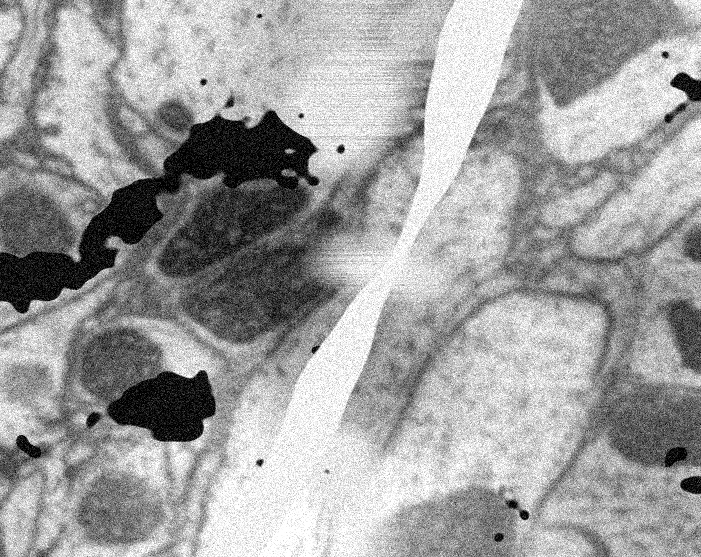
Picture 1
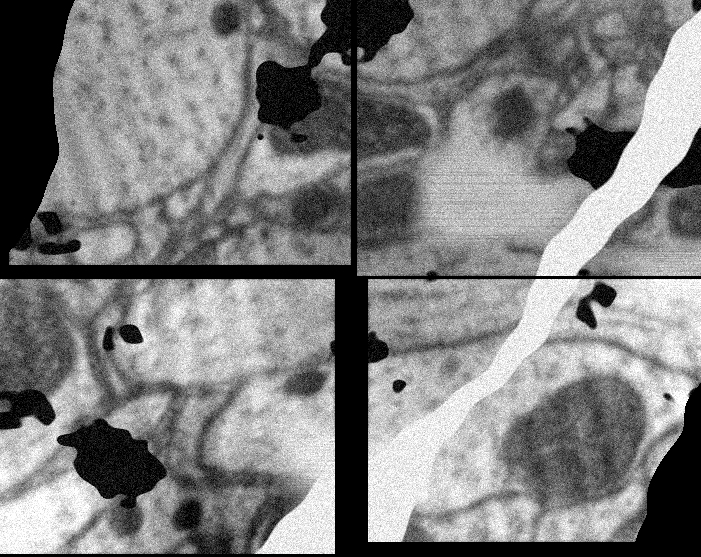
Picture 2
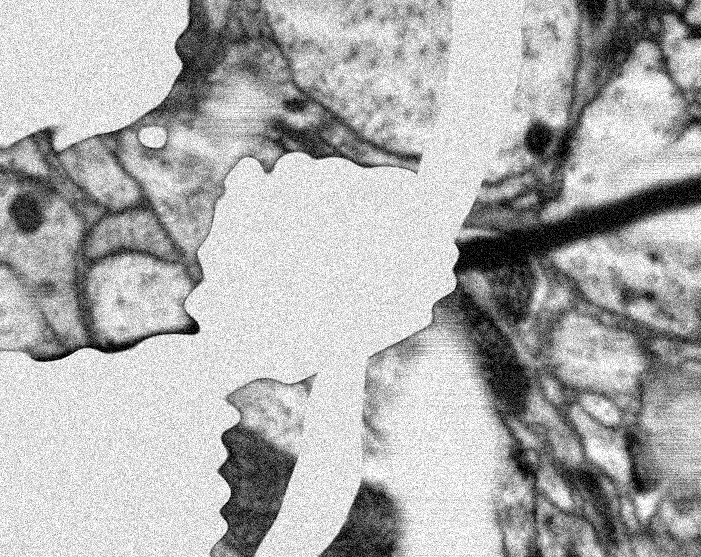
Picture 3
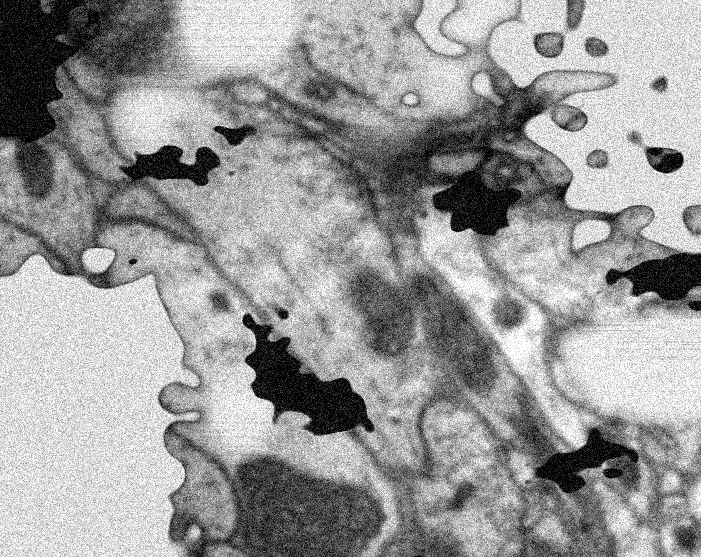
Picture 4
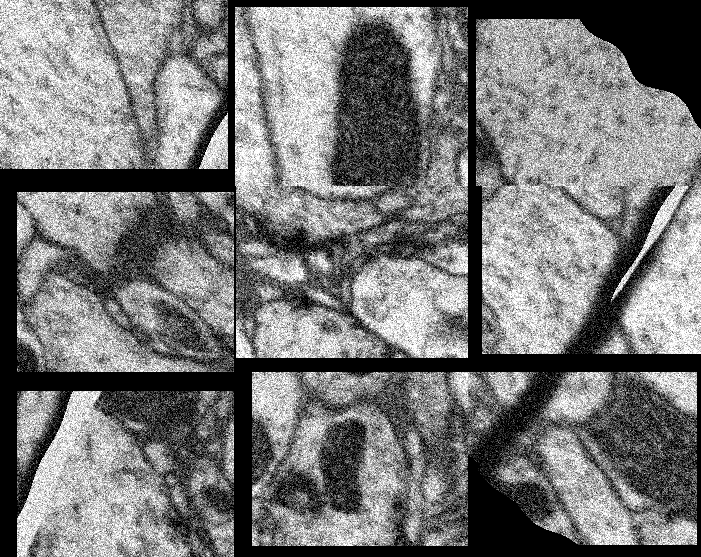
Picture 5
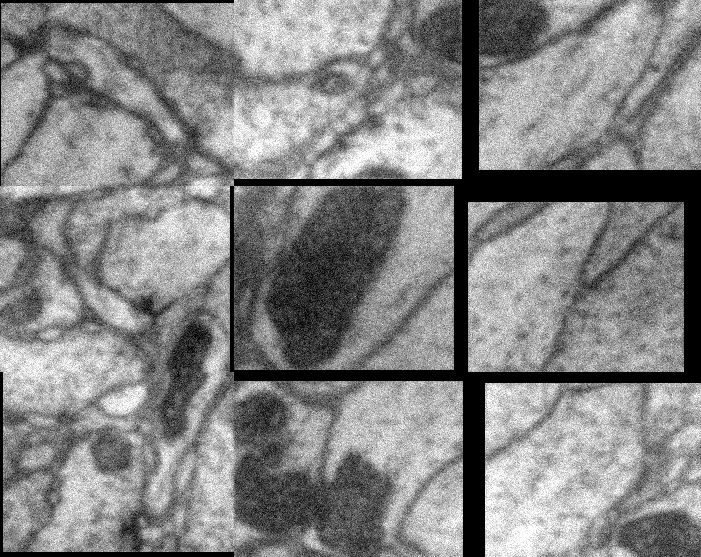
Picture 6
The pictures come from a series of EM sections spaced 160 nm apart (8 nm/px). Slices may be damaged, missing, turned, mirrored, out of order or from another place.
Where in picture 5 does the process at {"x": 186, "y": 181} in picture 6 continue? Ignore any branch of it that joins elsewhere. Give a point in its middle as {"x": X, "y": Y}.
{"x": 289, "y": 269}

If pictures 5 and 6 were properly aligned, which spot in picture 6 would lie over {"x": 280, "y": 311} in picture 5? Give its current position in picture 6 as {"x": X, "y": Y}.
{"x": 209, "y": 228}

